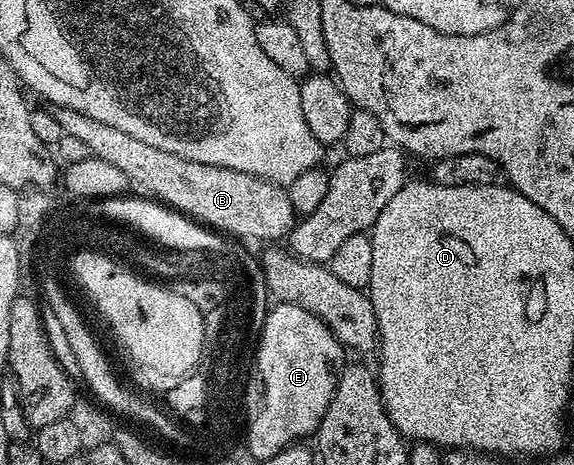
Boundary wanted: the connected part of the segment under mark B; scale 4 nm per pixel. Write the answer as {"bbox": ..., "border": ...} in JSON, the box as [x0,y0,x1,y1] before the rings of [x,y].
{"bbox":[53,107,297,241],"border":[[[55,107],[53,112],[63,134],[77,137],[86,145],[92,157],[109,161],[109,165],[121,169],[128,181],[134,186],[136,183],[143,190],[140,192],[166,206],[174,207],[196,223],[228,236],[236,235],[231,237],[239,241],[279,241],[282,235],[283,238],[290,236],[291,229],[297,222],[287,192],[278,183],[241,173],[237,169],[225,169],[221,165],[201,165],[197,161],[165,153],[165,149],[153,149],[153,145],[145,145],[145,141],[137,141],[137,137],[129,137],[129,133],[121,133],[121,129],[113,129],[113,125],[105,125],[103,121],[97,121],[68,107]]]}

